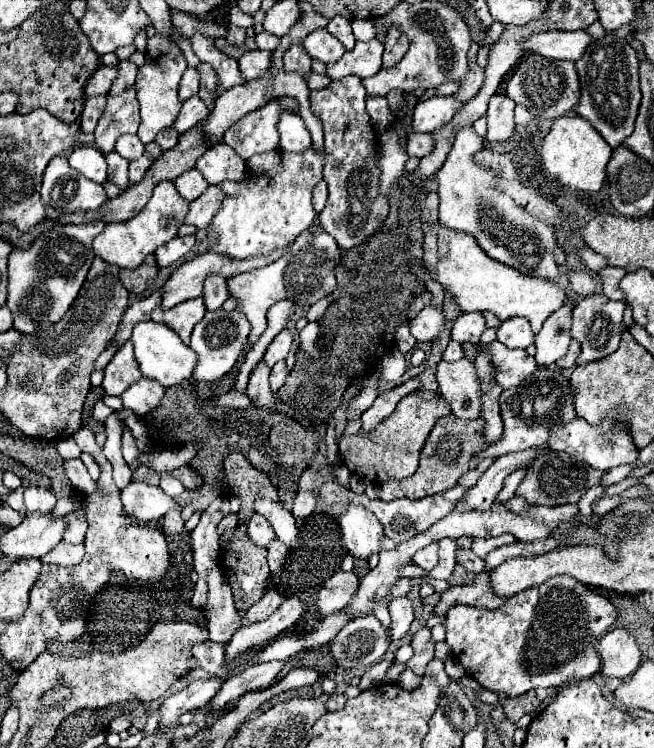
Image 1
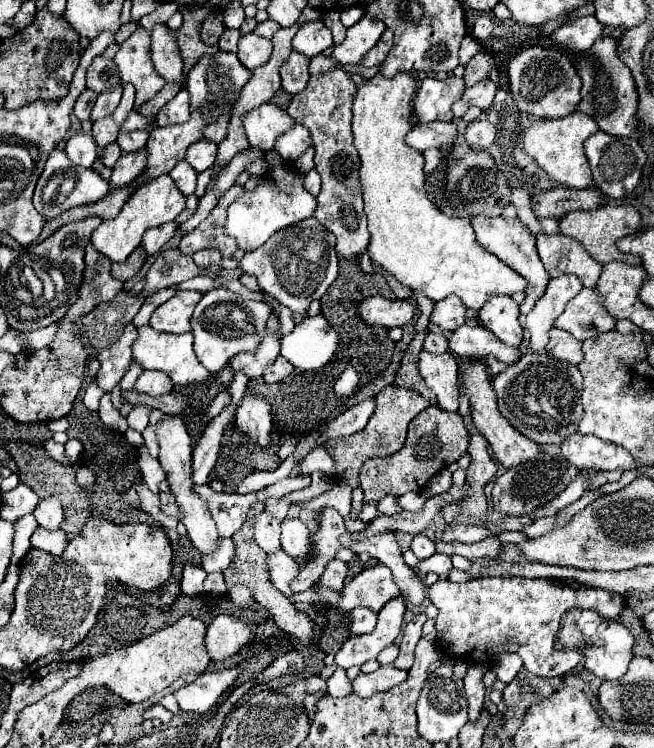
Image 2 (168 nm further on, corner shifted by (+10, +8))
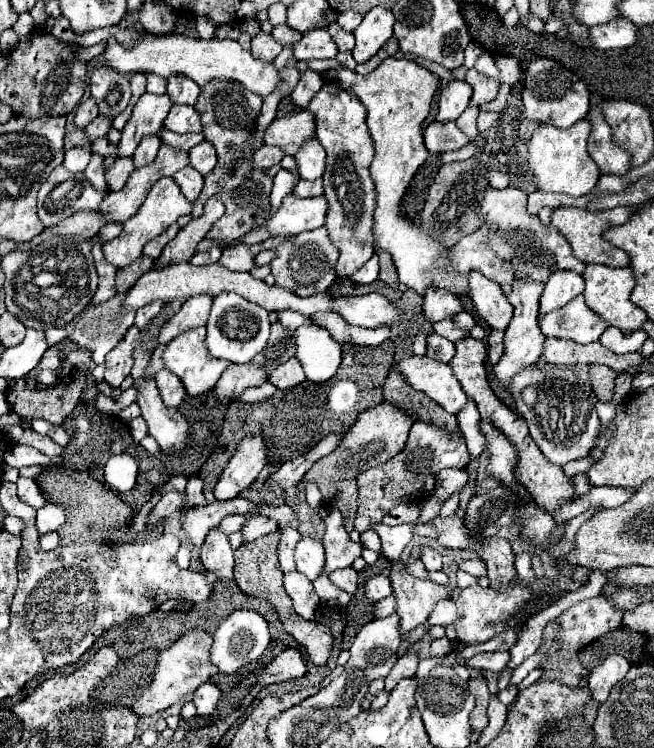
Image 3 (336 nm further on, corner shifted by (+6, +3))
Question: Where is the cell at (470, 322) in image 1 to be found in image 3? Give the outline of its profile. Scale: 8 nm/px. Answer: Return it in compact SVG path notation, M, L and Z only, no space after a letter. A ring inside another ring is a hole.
M429 289L423 297L423 313L429 321L451 321L457 313L463 311L463 303L449 291Z

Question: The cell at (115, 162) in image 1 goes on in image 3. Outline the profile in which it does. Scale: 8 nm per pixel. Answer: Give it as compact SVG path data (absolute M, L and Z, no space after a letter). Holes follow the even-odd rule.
M145 93L137 101L131 119L121 131L121 141L117 145L117 157L133 157L135 147L145 135L153 135L153 133L157 135L157 131L163 127L163 121L171 105L173 101L169 99L169 95Z

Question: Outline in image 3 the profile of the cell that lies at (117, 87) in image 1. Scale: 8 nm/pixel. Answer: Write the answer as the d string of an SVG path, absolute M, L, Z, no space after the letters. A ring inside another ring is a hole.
M99 115L95 117L87 127L85 127L85 133L89 135L89 139L97 139L97 137L105 137L107 131L111 129L111 119L105 117L105 115Z

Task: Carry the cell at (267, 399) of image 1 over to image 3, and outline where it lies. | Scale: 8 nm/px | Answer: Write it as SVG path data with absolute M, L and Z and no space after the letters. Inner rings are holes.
M245 435L245 439L237 445L231 455L227 467L223 469L219 483L213 493L217 501L227 501L237 497L243 489L247 489L261 469L267 465L267 443L261 435Z

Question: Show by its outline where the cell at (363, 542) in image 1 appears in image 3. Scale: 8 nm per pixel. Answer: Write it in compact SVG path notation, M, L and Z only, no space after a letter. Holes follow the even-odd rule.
M389 559L389 579L393 583L393 593L397 599L397 615L401 617L403 635L425 623L435 603L449 599L451 591L427 579L413 577L401 559Z

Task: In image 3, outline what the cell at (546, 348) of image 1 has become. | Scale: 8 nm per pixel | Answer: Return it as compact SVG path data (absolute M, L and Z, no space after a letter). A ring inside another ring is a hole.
M555 271L545 283L545 291L539 301L539 317L565 307L573 297L581 295L585 289L583 277L573 271Z

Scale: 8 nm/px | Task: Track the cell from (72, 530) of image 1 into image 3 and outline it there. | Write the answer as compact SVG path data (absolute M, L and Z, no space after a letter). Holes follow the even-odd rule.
M47 503L37 511L37 531L41 535L49 531L57 531L63 523L65 523L65 511L59 505Z

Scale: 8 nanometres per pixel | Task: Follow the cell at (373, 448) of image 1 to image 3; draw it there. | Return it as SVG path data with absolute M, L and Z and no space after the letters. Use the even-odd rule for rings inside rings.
M379 403L367 411L363 411L355 425L349 429L349 433L343 437L339 447L329 453L325 459L319 459L303 477L303 485L309 481L315 481L323 493L323 501L327 507L337 507L343 513L347 531L353 531L355 511L357 511L357 485L355 477L375 465L381 465L395 457L407 443L407 435L415 419L411 415L405 415L405 411L393 407L391 403Z

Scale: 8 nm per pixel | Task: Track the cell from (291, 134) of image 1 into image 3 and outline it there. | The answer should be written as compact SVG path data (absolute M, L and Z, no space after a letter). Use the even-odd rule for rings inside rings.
M307 139L295 153L295 161L301 179L319 179L325 169L325 149L321 147L319 139Z

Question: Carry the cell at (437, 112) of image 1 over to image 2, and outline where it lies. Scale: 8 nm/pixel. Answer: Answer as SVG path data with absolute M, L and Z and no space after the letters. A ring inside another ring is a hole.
M449 76L445 80L425 78L415 96L415 114L419 122L451 120L451 106L465 92L465 80Z

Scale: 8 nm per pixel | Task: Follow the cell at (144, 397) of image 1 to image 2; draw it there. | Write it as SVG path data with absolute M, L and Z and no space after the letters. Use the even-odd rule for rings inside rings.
M145 370L139 376L139 380L135 384L135 390L137 392L145 392L149 396L163 396L163 394L169 394L173 390L173 382L171 382L171 378L165 372Z

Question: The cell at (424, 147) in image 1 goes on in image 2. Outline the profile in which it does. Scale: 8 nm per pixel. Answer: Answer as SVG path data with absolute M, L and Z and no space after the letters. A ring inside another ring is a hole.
M429 122L429 124L417 124L407 134L407 144L415 150L427 150L427 148L441 148L447 144L453 144L457 138L457 124L455 122Z

